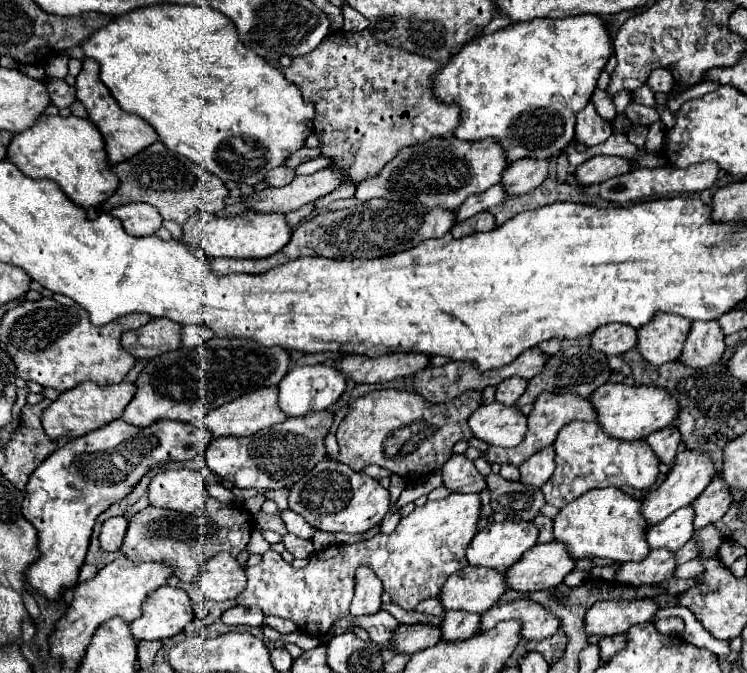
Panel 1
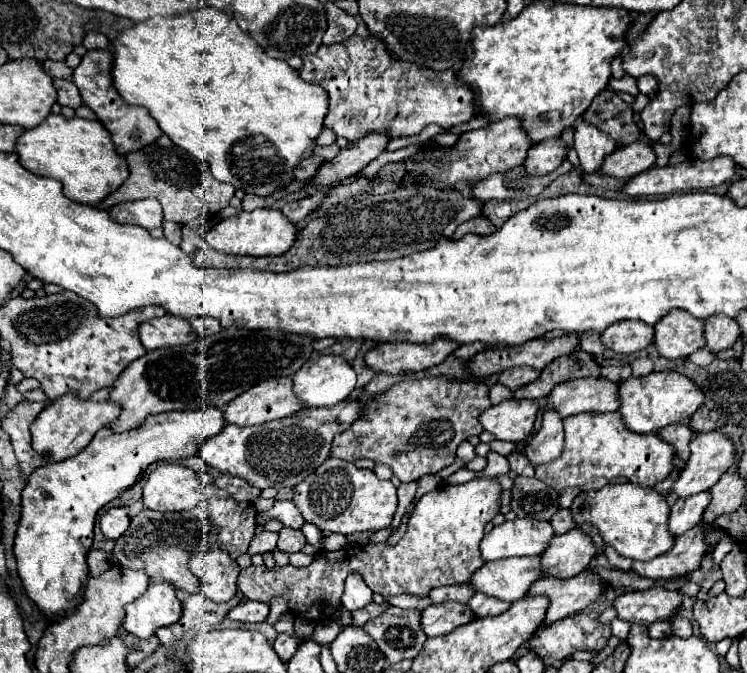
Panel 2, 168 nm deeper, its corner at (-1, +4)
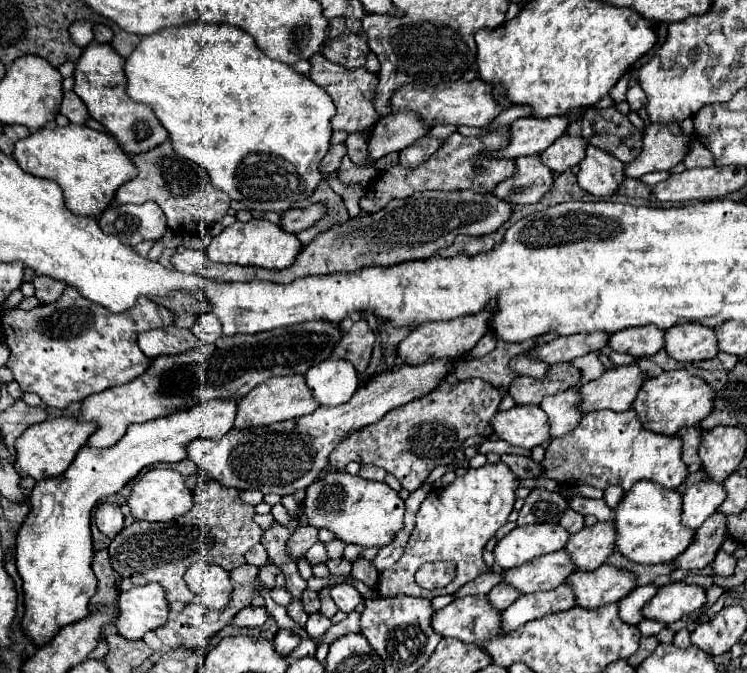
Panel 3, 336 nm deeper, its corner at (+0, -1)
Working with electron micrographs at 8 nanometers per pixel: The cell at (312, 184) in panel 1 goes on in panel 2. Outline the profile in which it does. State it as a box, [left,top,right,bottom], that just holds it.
[310,134,388,186]

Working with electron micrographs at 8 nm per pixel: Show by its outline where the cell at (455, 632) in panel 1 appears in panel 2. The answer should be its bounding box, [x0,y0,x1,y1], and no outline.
[468,594,510,618]

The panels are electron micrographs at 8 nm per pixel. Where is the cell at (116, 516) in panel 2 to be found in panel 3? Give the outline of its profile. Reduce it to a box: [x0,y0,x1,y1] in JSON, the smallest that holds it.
[95,503,123,537]

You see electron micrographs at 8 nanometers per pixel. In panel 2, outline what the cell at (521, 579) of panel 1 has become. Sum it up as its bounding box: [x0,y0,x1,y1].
[540,528,596,578]

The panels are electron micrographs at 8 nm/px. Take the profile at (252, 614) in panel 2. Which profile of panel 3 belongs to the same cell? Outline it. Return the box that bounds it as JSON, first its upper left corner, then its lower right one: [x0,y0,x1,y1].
[233,605,269,627]

